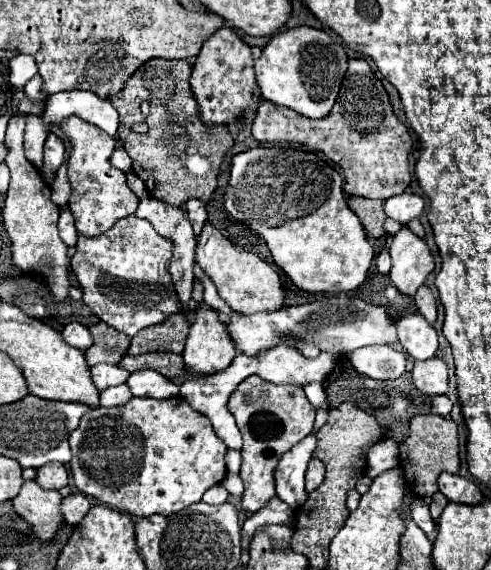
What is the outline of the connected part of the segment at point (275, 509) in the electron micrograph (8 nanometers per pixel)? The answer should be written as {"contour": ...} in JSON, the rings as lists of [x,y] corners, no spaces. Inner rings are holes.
{"contour":[[[273,499],[269,505],[265,505],[263,509],[259,509],[253,517],[249,517],[245,523],[243,523],[243,539],[251,539],[255,535],[255,529],[259,529],[261,525],[265,525],[267,521],[279,521],[279,523],[289,523],[291,519],[291,509],[281,501],[281,499]]]}

